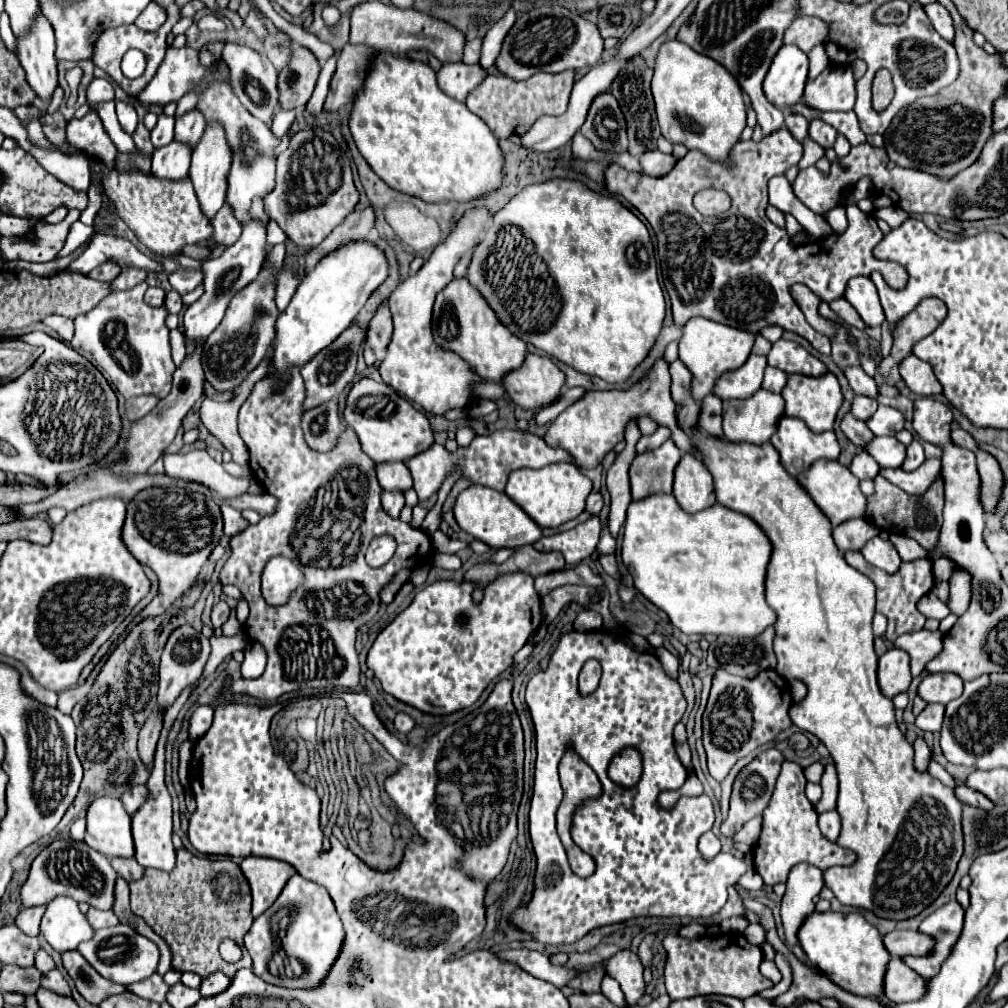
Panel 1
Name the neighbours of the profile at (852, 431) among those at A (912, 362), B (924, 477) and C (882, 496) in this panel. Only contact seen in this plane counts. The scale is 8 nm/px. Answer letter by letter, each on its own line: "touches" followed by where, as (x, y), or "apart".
A: apart
B: apart
C: apart

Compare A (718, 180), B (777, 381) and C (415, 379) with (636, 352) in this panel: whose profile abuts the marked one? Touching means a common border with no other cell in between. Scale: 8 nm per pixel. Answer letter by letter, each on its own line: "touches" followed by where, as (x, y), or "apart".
A: touches (655, 256)
B: apart
C: touches (474, 246)

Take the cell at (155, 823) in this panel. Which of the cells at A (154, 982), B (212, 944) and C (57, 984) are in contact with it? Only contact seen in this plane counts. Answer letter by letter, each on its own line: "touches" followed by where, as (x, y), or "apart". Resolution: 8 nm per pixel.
A: apart
B: touches (165, 870)
C: apart

